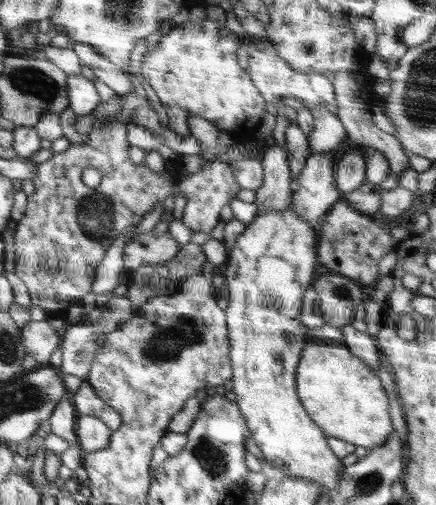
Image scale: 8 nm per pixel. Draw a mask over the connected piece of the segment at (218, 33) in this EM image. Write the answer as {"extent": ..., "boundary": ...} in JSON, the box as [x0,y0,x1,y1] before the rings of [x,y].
{"extent":[140,16,266,137],"boundary":[[[206,16],[204,20],[194,19],[184,24],[176,25],[168,34],[162,36],[156,48],[144,53],[140,64],[140,74],[144,83],[148,83],[156,92],[168,116],[168,128],[178,135],[188,137],[190,130],[187,117],[201,116],[212,122],[216,129],[233,132],[238,127],[252,130],[260,123],[266,110],[266,101],[250,79],[248,72],[238,64],[238,36],[228,28],[221,28]]]}

